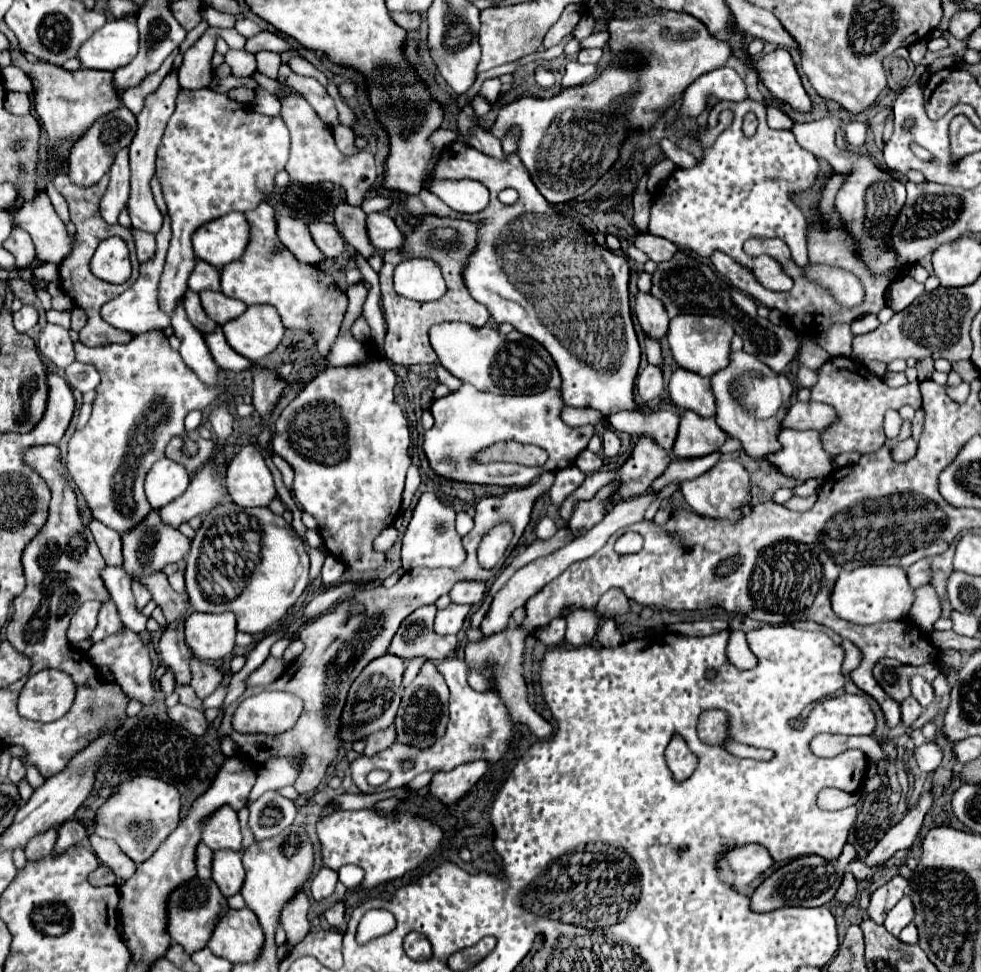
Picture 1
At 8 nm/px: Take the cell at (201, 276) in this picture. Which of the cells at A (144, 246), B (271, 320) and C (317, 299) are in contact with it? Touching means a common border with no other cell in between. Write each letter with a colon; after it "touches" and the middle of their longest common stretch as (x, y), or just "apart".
A: apart
B: apart
C: touches (219, 278)

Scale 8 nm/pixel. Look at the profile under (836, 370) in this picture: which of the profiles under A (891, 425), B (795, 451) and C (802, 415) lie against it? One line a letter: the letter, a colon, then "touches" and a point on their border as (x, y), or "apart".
A: touches (883, 420)
B: touches (822, 446)
C: touches (831, 407)

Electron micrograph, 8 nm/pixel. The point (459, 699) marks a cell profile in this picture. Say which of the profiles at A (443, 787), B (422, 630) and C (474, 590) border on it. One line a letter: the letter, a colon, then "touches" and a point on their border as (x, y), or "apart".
A: touches (465, 762)
B: touches (445, 658)
C: apart

